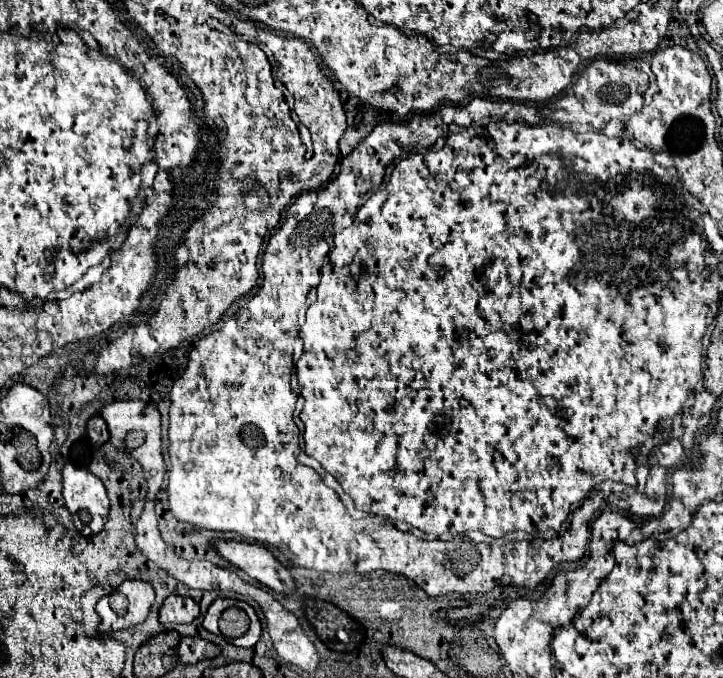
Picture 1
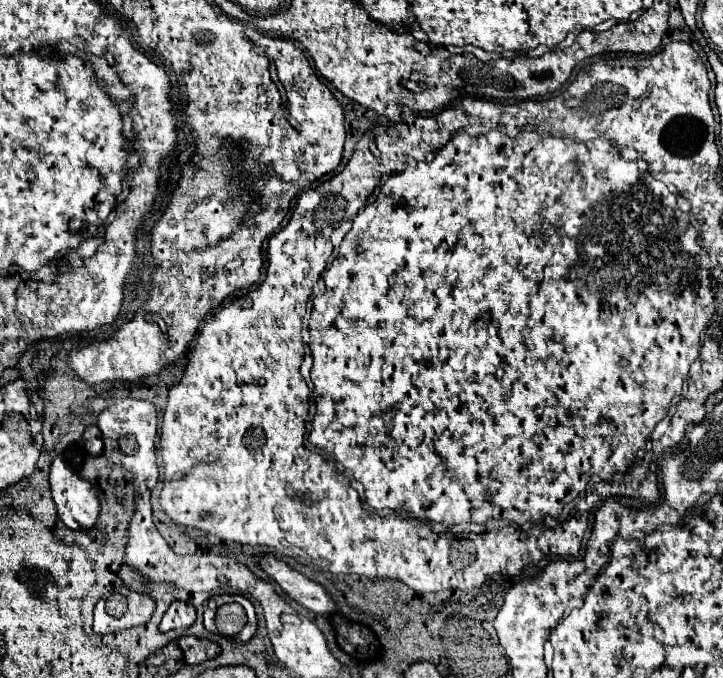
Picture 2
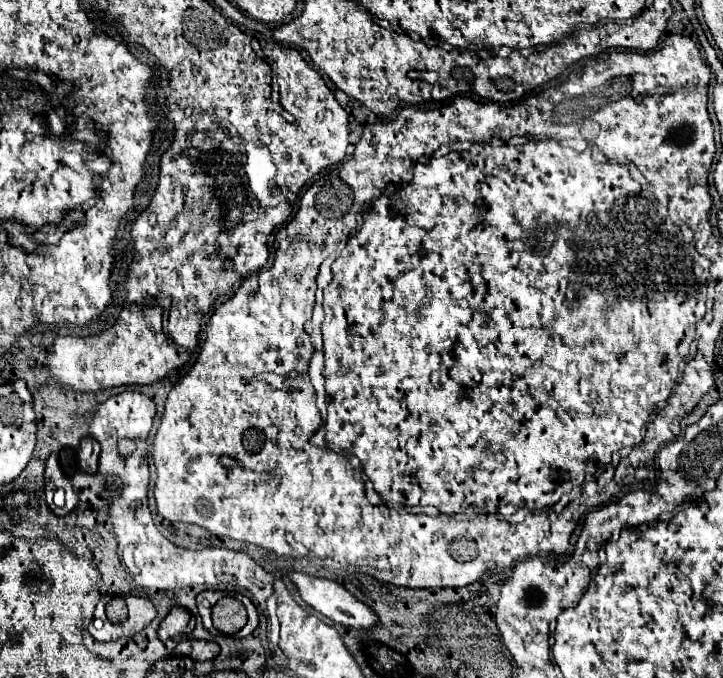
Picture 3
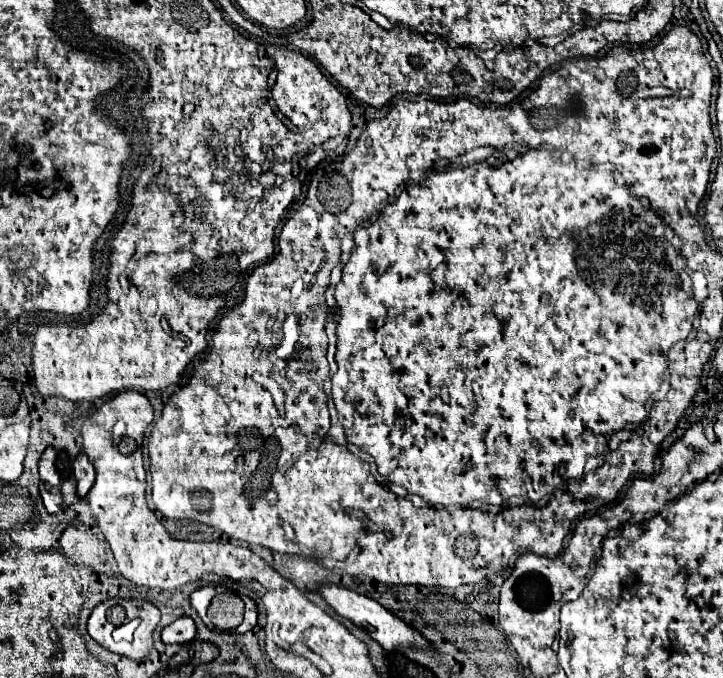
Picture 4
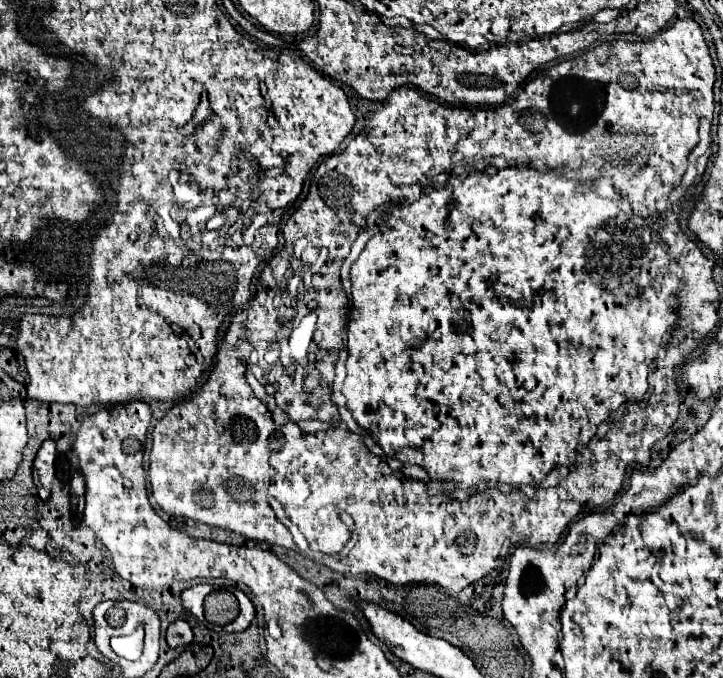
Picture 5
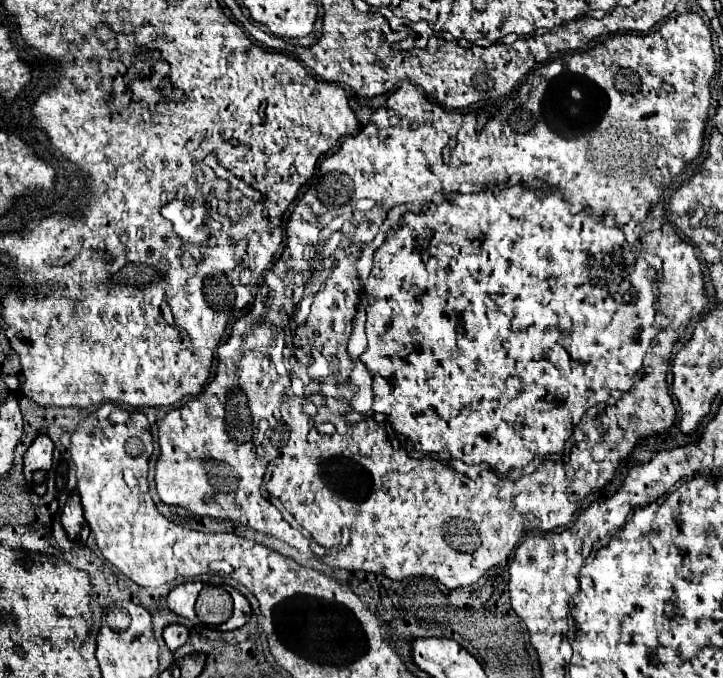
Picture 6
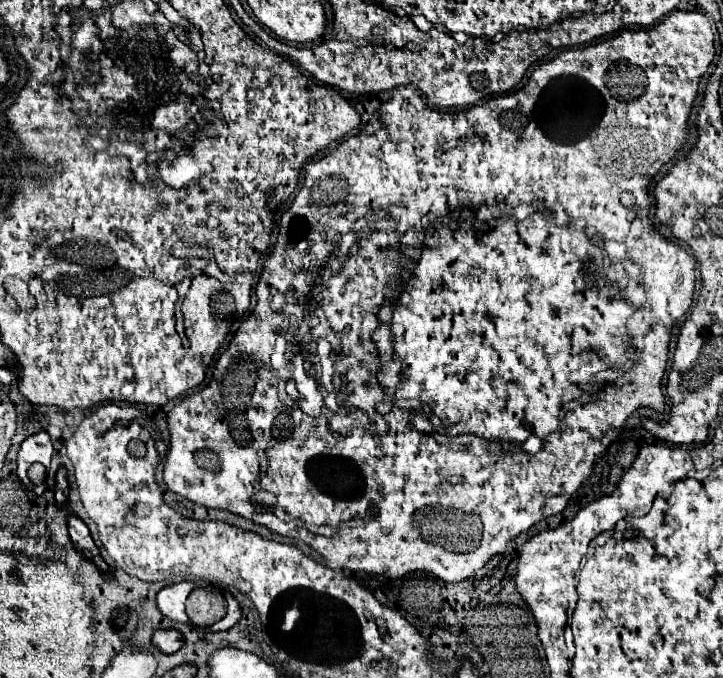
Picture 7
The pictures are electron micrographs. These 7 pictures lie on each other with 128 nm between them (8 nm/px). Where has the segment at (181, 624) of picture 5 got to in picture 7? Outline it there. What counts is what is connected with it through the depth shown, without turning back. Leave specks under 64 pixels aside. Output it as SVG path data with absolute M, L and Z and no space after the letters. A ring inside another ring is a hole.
M156 630L152 636L152 644L164 654L174 654L184 644L184 640L176 630Z

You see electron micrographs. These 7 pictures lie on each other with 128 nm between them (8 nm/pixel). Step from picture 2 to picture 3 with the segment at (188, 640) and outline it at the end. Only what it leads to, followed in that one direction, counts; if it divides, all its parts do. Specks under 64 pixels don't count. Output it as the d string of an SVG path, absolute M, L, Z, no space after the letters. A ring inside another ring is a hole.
M200 642L200 660L212 660L220 654L220 646L216 642Z

